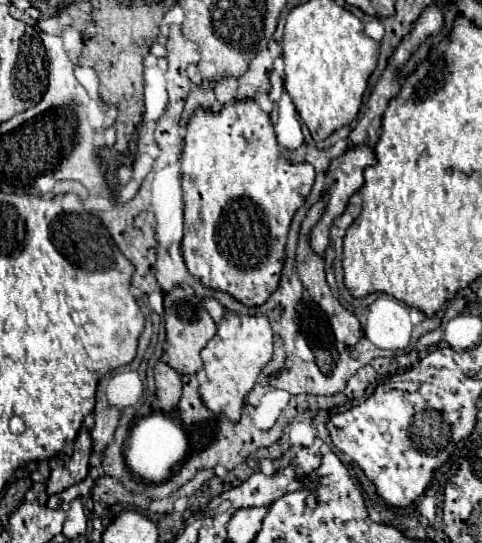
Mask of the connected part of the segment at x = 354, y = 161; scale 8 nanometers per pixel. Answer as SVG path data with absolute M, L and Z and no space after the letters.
M354 147L342 153L340 157L332 159L330 169L328 169L330 201L326 205L322 221L312 229L312 237L310 237L312 249L316 253L324 253L324 249L328 247L328 231L334 219L342 215L350 195L360 191L364 183L364 169L374 163L376 163L374 153L368 147Z

